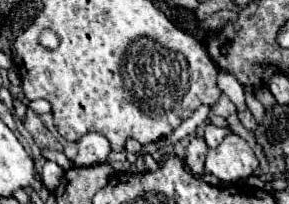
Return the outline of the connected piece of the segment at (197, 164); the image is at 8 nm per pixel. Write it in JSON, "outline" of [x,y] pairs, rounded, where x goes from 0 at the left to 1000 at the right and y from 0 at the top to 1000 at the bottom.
{"outline":[[[671,676],[651,716],[651,745],[644,745],[644,804],[651,824],[671,843],[671,863],[685,863],[699,892],[720,892],[734,912],[754,912],[768,902],[768,882],[754,882],[747,863],[734,853],[713,853],[706,833],[706,775],[713,775],[713,745],[720,745],[720,716],[706,696],[706,676]]]}

